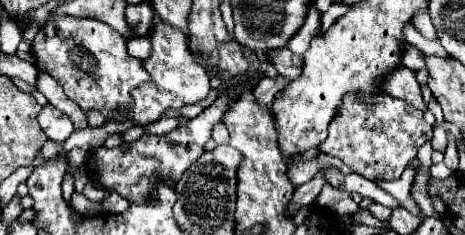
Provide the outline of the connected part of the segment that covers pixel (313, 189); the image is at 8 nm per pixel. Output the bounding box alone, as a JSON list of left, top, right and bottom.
[289,174,327,214]

